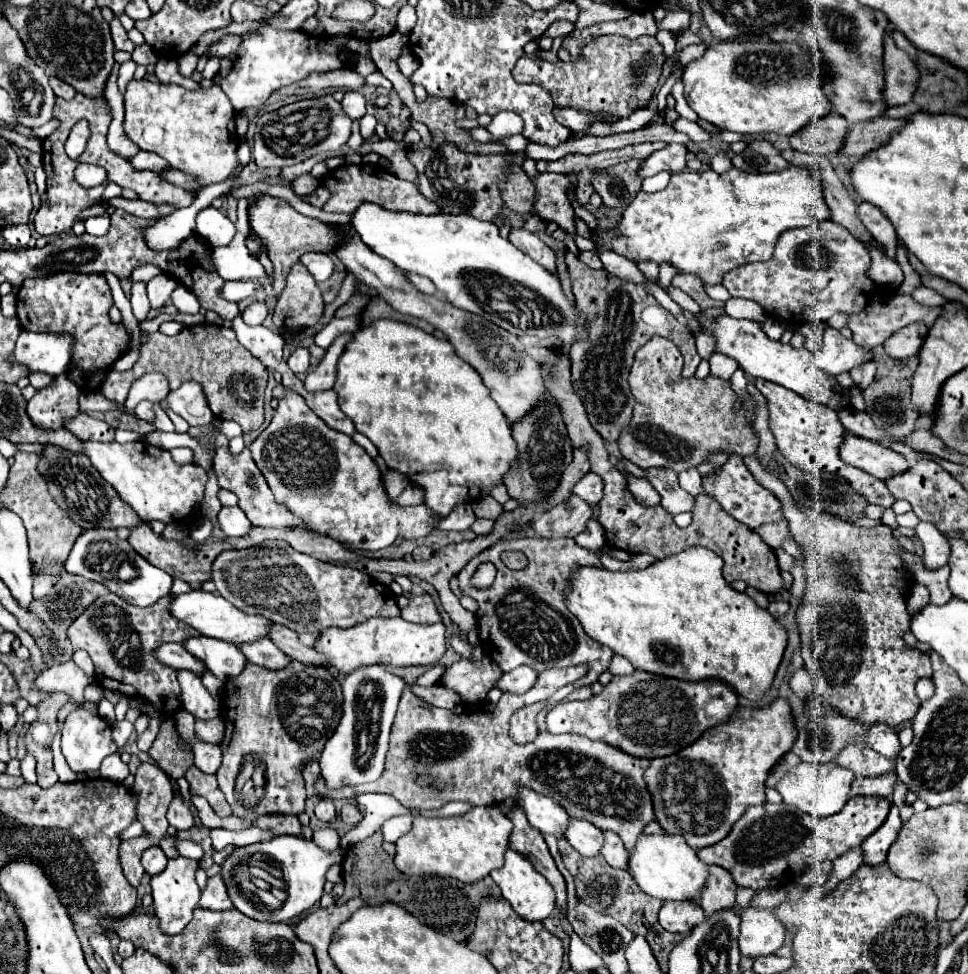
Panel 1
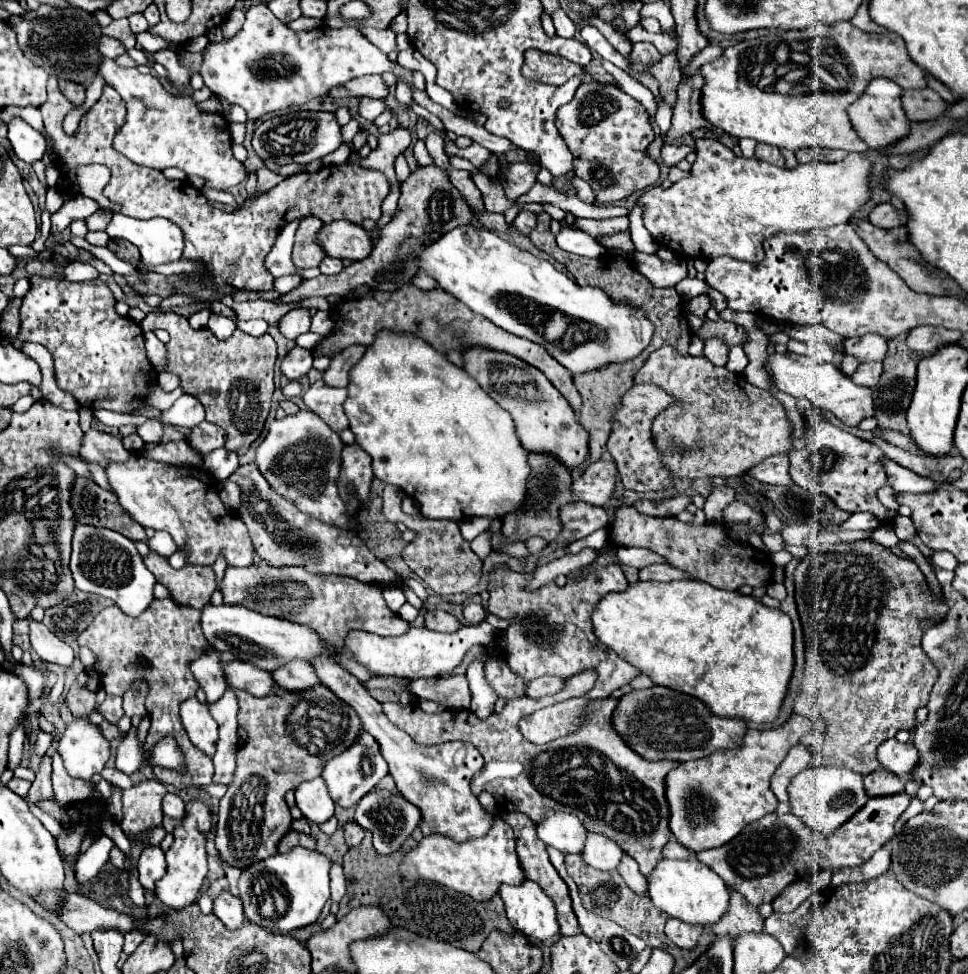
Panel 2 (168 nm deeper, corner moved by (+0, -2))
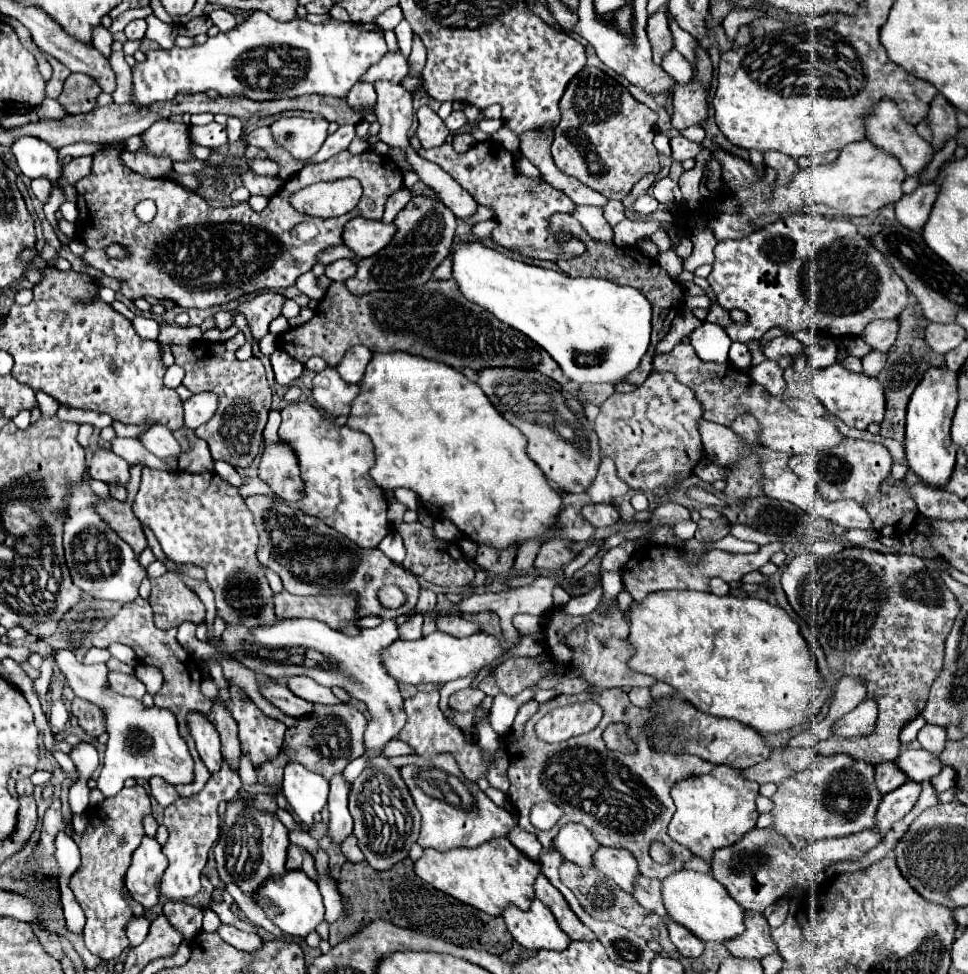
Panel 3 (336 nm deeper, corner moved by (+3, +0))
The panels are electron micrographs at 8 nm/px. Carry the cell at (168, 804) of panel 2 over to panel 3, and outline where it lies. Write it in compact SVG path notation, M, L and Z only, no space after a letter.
M153 777L153 779L149 781L149 785L151 785L151 795L157 799L157 803L159 803L161 807L167 807L167 805L171 805L173 801L179 799L175 787L173 787L171 783L159 779L159 777Z

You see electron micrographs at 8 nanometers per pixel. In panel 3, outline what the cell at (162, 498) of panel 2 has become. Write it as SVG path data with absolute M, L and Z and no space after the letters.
M145 467L141 477L141 487L137 493L137 501L133 503L135 517L147 525L157 541L161 543L161 549L165 551L167 559L175 563L193 563L205 569L207 583L215 591L215 603L219 615L225 619L225 623L245 623L247 627L257 625L269 625L277 617L273 613L271 603L271 587L263 575L257 571L257 529L253 525L253 515L247 509L243 497L237 493L237 487L223 481L217 473L169 473L159 469Z

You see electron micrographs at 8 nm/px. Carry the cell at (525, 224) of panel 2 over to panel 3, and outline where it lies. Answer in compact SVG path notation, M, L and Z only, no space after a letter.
M483 141L473 145L467 153L457 153L449 143L443 143L433 149L419 149L419 155L443 167L463 189L467 189L479 205L489 205L495 209L495 219L499 227L493 231L493 239L515 253L537 259L571 259L585 251L585 245L579 239L559 241L547 233L547 219L557 211L571 213L575 203L553 189L549 183L537 183L523 177L515 169L515 157L495 141Z

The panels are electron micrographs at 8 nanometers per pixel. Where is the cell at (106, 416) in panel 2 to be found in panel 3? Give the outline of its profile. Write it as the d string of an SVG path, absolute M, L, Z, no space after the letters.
M197 393L183 401L183 421L185 427L197 429L199 425L207 423L217 411L217 395L215 393Z

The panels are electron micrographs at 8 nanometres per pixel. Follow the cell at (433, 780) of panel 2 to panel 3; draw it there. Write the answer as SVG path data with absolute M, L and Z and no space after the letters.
M433 755L431 759L421 759L419 765L399 767L403 781L421 813L421 833L419 845L433 847L437 851L449 851L455 847L477 847L495 837L503 837L513 827L513 817L509 811L497 807L477 783L463 777L453 755Z

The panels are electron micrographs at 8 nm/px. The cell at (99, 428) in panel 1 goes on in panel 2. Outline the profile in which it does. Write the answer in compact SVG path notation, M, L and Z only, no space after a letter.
M90 429L82 439L80 457L88 463L98 463L100 467L106 467L108 463L126 463L130 453L124 449L120 437Z

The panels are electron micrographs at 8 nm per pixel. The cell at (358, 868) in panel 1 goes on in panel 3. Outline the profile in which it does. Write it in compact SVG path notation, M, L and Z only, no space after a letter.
M403 859L393 869L375 871L367 861L363 863L345 863L341 867L339 877L339 891L351 905L349 913L341 913L339 919L329 929L329 943L331 947L343 941L345 937L359 931L371 919L389 919L391 923L407 929L415 929L421 933L429 933L431 937L441 937L447 943L459 947L473 947L485 949L495 955L503 955L511 949L513 937L507 933L505 921L501 915L493 917L483 911L475 911L467 903L459 903L457 899L441 893L439 889L431 887L423 879L419 879L413 871L411 859Z

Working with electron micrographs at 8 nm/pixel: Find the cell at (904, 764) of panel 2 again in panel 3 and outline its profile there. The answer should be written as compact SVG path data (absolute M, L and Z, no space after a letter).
M905 749L905 751L901 751L899 757L895 759L895 765L901 767L901 771L907 775L907 779L917 781L917 783L927 781L941 771L939 759L925 749Z

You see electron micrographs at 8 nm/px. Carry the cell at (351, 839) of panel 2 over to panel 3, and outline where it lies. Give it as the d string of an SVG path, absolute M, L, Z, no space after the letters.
M349 835L349 839L345 839L345 843L341 843L341 851L347 857L347 861L351 861L351 863L363 861L363 853L355 843L355 835Z

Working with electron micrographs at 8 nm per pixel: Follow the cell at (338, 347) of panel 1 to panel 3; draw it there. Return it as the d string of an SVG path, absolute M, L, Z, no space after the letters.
M351 347L351 351L345 353L343 361L335 365L337 373L341 375L343 381L347 383L361 383L363 373L365 373L365 365L371 359L371 351L367 347Z

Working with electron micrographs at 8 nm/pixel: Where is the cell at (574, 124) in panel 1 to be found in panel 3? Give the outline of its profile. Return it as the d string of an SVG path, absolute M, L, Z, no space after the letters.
M583 67L567 85L559 103L561 123L555 127L551 155L555 165L603 193L607 199L623 199L645 175L659 175L661 165L653 147L657 113L635 101L631 93L597 67Z

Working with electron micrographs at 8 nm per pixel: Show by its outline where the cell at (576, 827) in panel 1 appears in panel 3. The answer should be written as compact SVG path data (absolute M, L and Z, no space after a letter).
M599 847L593 855L593 865L603 871L607 877L611 877L621 889L627 893L633 891L633 881L635 875L639 873L637 861L633 859L631 853L615 847Z

